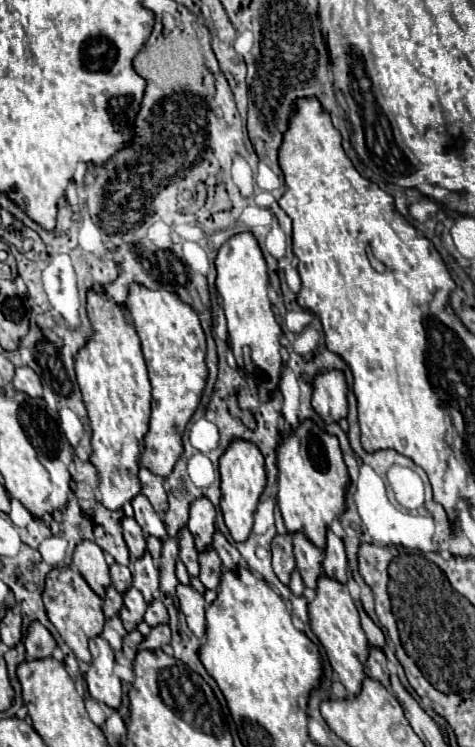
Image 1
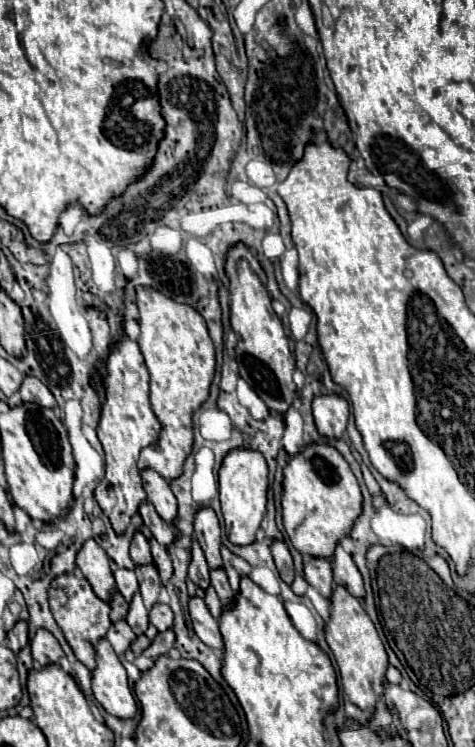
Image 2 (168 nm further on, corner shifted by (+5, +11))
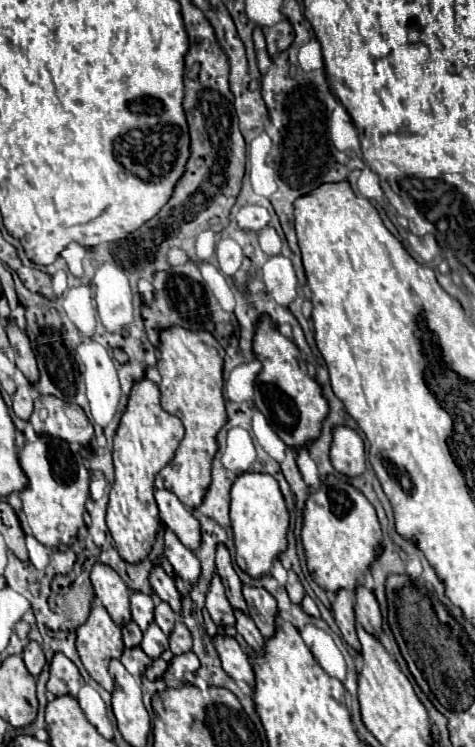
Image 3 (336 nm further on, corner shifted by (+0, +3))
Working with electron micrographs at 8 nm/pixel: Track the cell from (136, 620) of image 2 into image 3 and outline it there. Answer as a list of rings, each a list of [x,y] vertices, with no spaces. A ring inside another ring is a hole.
[[[150,622],[150,626],[144,630],[140,646],[150,658],[158,658],[164,652],[164,648],[168,648],[168,636],[158,628],[158,624]]]

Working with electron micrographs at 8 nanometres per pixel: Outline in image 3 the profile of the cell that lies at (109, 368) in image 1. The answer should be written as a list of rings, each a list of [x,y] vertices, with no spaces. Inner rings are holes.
[[[150,378],[136,380],[114,436],[116,480],[112,484],[106,510],[108,530],[118,546],[120,556],[126,562],[140,562],[152,548],[152,542],[160,528],[160,522],[156,520],[158,508],[154,500],[154,476],[174,458],[182,436],[182,422],[176,416],[164,412],[160,406],[158,386]]]

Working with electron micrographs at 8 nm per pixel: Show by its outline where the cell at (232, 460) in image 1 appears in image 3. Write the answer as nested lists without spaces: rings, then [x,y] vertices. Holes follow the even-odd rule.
[[[262,472],[240,474],[230,490],[230,520],[234,530],[236,564],[250,576],[270,572],[272,558],[286,548],[286,528],[290,522],[278,482],[270,474]]]

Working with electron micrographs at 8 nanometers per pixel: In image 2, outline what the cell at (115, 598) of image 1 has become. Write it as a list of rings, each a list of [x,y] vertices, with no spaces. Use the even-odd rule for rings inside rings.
[[[117,592],[113,596],[113,600],[109,602],[111,604],[111,622],[117,622],[117,620],[123,620],[127,616],[127,610],[129,610],[129,604],[125,602],[125,598]]]

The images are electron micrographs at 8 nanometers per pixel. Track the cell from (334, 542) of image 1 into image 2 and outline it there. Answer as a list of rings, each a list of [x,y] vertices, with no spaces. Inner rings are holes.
[[[337,546],[337,550],[335,550],[333,576],[335,576],[335,584],[343,586],[351,596],[355,596],[355,598],[363,598],[365,596],[361,572],[357,570],[353,558],[343,550],[343,546]]]

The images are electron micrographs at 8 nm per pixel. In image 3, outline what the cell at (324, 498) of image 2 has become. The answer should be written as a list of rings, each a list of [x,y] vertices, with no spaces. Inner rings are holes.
[[[328,474],[320,478],[320,488],[312,490],[304,504],[300,538],[312,580],[324,590],[336,592],[338,588],[356,588],[358,576],[374,560],[374,546],[382,542],[382,532],[376,510],[366,496],[342,474]]]

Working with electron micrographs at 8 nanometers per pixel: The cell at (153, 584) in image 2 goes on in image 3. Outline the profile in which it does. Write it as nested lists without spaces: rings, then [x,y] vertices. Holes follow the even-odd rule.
[[[156,598],[156,608],[154,608],[154,622],[162,628],[164,634],[170,634],[170,630],[176,624],[176,612],[158,598]]]

